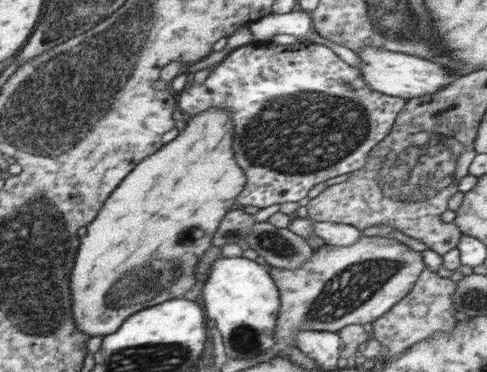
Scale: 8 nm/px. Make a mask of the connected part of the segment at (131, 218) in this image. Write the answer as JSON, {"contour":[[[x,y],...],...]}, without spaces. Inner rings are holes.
{"contour":[[[212,108],[204,110],[199,114],[185,117],[184,129],[174,133],[170,139],[160,147],[160,151],[156,151],[156,155],[148,155],[148,159],[140,161],[136,165],[136,171],[132,171],[132,175],[128,175],[128,179],[124,179],[124,183],[120,183],[120,187],[116,186],[116,195],[112,195],[112,199],[108,199],[108,203],[104,204],[104,211],[99,211],[95,218],[86,226],[86,231],[82,239],[80,239],[80,255],[76,255],[76,267],[72,267],[72,295],[76,295],[76,329],[80,333],[92,336],[106,336],[118,330],[124,320],[128,319],[128,315],[142,311],[144,307],[154,307],[162,301],[168,299],[184,299],[184,295],[192,289],[194,285],[194,267],[199,257],[209,248],[216,247],[212,245],[212,236],[218,231],[220,220],[224,217],[224,213],[230,209],[230,205],[234,203],[238,195],[243,191],[242,185],[247,178],[244,179],[240,167],[236,165],[234,157],[232,157],[232,121],[226,110],[220,108]]]}

